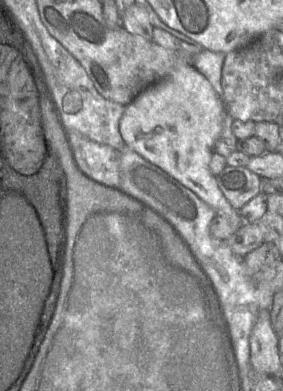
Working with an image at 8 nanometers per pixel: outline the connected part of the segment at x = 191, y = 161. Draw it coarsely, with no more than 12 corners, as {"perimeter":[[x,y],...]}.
{"perimeter":[[179,60],[125,106],[127,147],[243,224],[209,168],[226,116]]}

